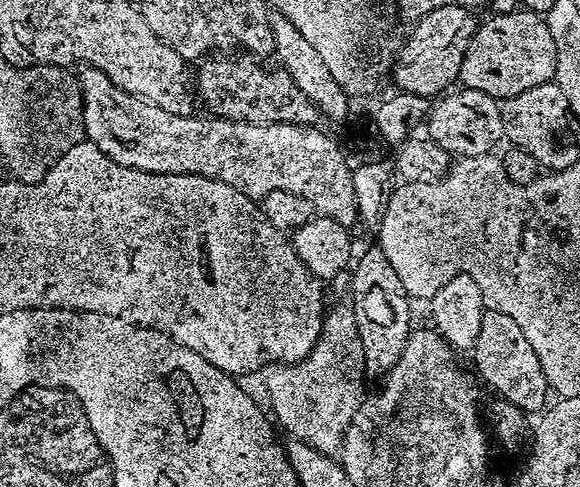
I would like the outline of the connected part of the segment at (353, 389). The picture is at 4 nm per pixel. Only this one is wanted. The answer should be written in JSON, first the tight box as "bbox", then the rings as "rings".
{"bbox":[265,305,367,453],"rings":[[[349,305],[333,307],[324,312],[317,342],[304,357],[277,365],[265,379],[269,390],[268,406],[277,414],[276,422],[293,434],[294,440],[310,443],[316,451],[337,453],[353,414],[366,394],[367,372],[363,344],[359,339],[353,310]]]}

